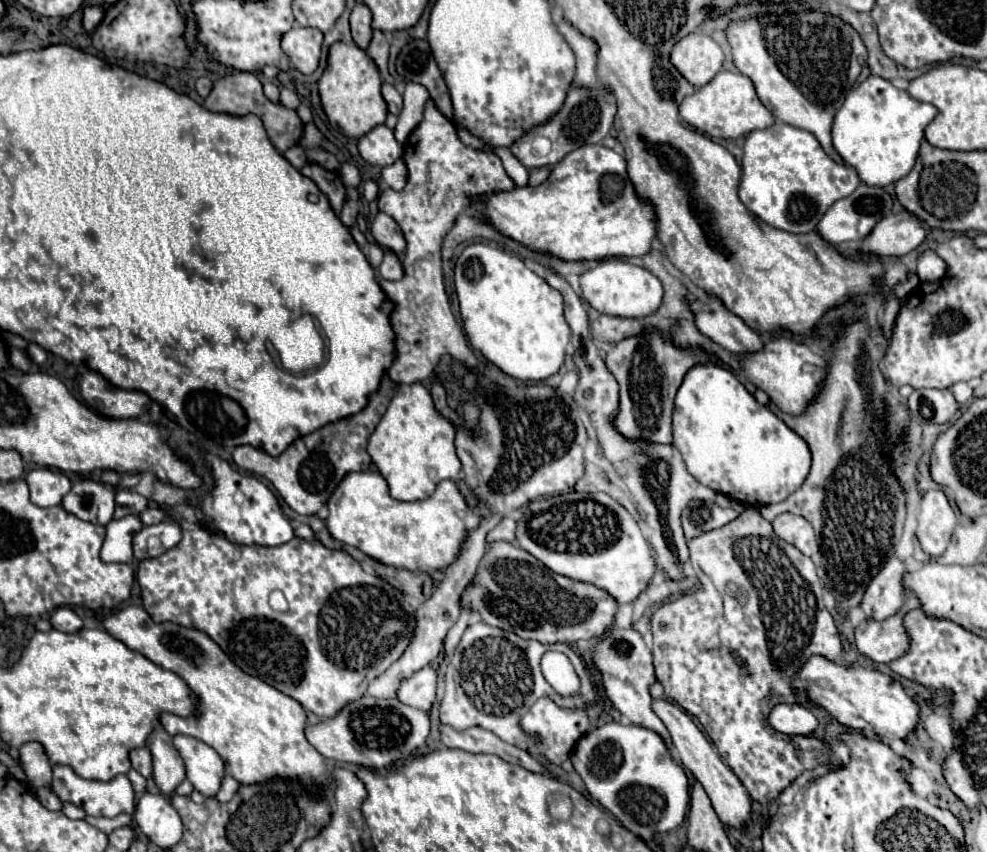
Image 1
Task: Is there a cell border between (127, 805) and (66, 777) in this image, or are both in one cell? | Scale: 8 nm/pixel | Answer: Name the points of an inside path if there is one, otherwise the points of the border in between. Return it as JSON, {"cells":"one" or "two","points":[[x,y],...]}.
{"cells":"one","points":[[118,795],[101,790]]}

